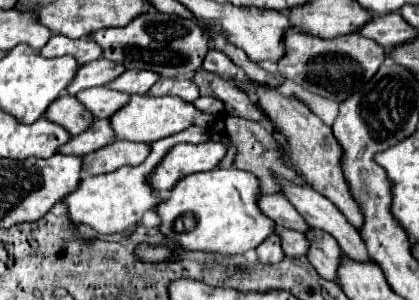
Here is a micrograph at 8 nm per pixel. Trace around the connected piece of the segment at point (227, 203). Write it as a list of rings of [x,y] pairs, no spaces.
[[[234,167],[186,175],[170,189],[170,197],[154,207],[160,217],[160,233],[178,243],[184,251],[202,251],[222,257],[242,255],[248,249],[256,249],[274,233],[274,221],[264,217],[256,207],[258,195],[254,175]]]

